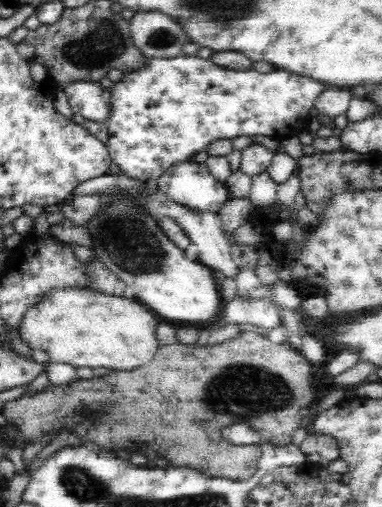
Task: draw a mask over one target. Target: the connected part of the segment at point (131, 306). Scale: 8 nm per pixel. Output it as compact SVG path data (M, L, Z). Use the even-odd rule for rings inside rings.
M56 288L40 299L32 307L26 308L21 319L18 337L29 349L43 349L49 354L49 363L64 363L74 368L103 367L108 370L130 371L150 361L159 347L154 339L154 329L158 325L156 315L146 311L136 299L124 299L103 294L86 288Z

